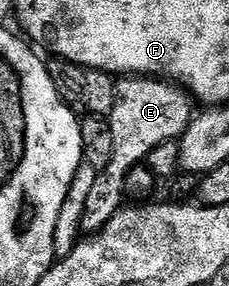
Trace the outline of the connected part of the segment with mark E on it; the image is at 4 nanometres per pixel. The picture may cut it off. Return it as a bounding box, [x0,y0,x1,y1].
[81,75,195,233]

